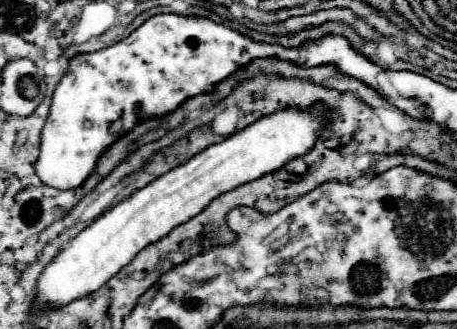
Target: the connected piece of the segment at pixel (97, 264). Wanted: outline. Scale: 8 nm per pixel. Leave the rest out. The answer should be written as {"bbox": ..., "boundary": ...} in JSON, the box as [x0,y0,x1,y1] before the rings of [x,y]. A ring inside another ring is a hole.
{"bbox":[34,106,324,310],"boundary":[[[320,106],[312,108],[310,112],[286,108],[282,112],[260,118],[244,130],[228,136],[220,144],[208,146],[188,162],[172,168],[148,186],[136,190],[132,196],[104,212],[70,244],[66,244],[64,250],[60,250],[54,262],[38,278],[38,300],[34,302],[34,310],[46,304],[58,308],[96,292],[102,284],[116,276],[142,248],[164,238],[172,228],[188,222],[188,218],[200,214],[200,210],[204,210],[220,194],[256,180],[268,172],[274,172],[288,160],[306,154],[318,138],[322,126],[324,118]]]}

